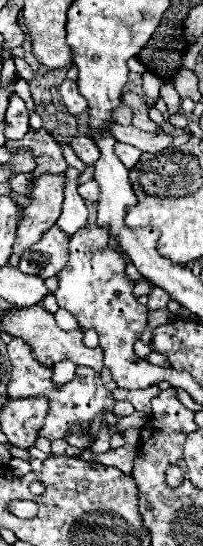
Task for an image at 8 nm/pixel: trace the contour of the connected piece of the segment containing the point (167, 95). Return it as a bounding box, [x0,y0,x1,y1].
[160,80,181,114]

